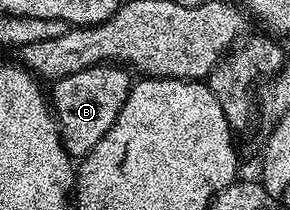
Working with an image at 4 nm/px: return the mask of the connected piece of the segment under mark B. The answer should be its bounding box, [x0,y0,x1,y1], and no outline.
[50,62,133,158]

